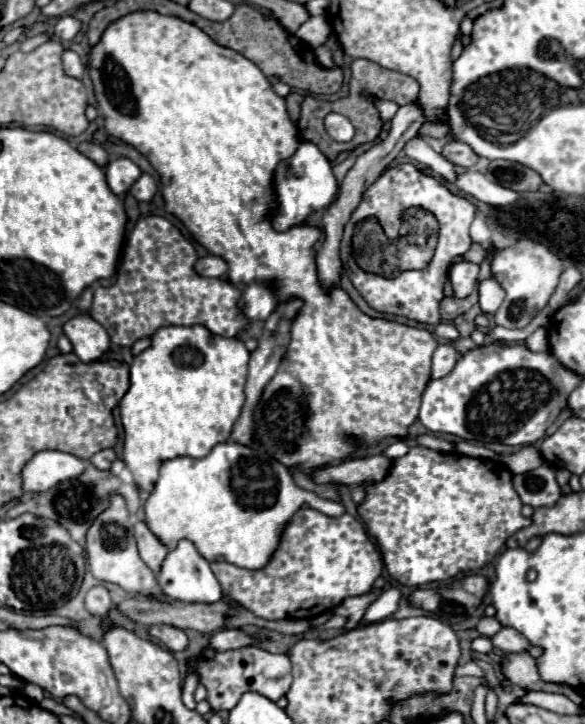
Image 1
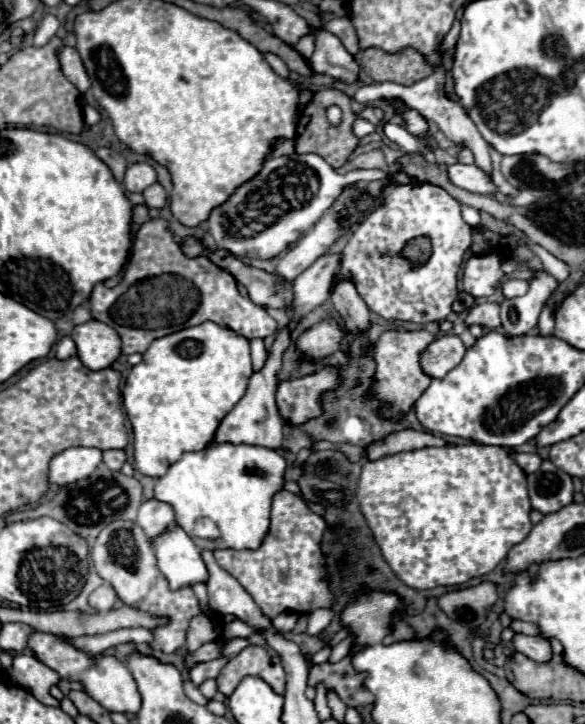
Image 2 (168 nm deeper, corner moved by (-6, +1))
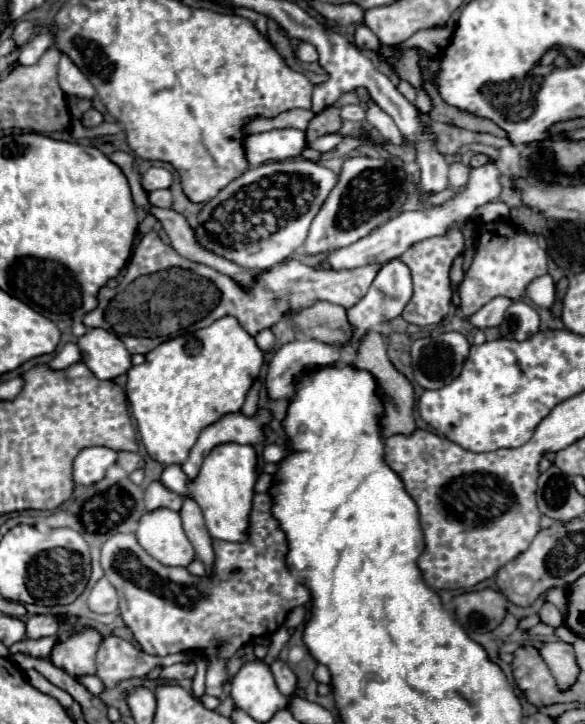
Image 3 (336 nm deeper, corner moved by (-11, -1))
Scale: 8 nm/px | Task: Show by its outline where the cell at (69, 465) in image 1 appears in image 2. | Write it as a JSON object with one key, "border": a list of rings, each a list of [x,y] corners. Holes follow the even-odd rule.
{"border":[[[67,448],[49,462],[49,482],[67,486],[93,474],[103,460],[99,448]]]}

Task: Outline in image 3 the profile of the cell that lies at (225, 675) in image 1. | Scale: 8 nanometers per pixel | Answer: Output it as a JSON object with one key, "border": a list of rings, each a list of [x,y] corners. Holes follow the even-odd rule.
{"border":[[[276,658],[276,660],[270,664],[270,670],[272,670],[272,674],[274,674],[274,680],[276,680],[278,690],[280,690],[284,696],[292,696],[294,690],[296,690],[298,678],[296,678],[296,674],[288,668],[288,664]]]}

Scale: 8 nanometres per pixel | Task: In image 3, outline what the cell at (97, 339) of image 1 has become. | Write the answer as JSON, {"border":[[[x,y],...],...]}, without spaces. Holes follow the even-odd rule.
{"border":[[[90,328],[78,338],[78,346],[82,352],[82,362],[100,380],[114,380],[116,376],[126,374],[132,366],[130,352],[124,348],[122,340],[104,328]]]}

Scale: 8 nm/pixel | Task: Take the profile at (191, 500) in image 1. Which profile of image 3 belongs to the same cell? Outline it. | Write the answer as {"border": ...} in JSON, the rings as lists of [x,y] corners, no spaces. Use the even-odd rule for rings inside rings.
{"border":[[[220,444],[206,458],[196,478],[188,478],[180,466],[166,466],[162,472],[162,484],[180,494],[182,498],[192,498],[198,502],[208,534],[214,540],[240,542],[248,538],[248,512],[252,512],[254,486],[258,480],[258,458],[252,446],[240,444]]]}

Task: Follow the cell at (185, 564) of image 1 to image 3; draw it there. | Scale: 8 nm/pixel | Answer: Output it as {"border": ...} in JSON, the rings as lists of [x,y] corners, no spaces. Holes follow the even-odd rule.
{"border":[[[168,508],[146,512],[140,518],[136,538],[140,546],[164,566],[188,568],[196,556],[188,536],[184,536],[180,514]]]}

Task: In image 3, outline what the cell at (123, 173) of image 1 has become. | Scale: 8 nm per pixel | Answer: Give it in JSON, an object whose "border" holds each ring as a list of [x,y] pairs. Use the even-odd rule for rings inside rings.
{"border":[[[154,166],[142,174],[142,188],[146,192],[158,190],[158,188],[170,188],[170,184],[172,184],[172,174],[166,168]]]}

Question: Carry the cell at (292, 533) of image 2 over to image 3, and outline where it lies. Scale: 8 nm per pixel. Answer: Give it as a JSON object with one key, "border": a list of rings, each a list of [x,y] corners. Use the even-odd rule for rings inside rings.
{"border":[[[268,492],[254,496],[250,514],[252,532],[246,542],[214,540],[216,578],[194,578],[186,568],[168,568],[140,548],[134,534],[118,532],[102,546],[100,564],[120,598],[120,616],[132,630],[140,648],[152,656],[184,650],[202,650],[208,658],[208,696],[220,696],[226,680],[226,662],[244,644],[280,628],[288,612],[310,602],[310,590],[286,564],[288,542],[270,512],[274,498]],[[176,582],[176,590],[174,590]],[[176,592],[176,596],[174,596]]]}

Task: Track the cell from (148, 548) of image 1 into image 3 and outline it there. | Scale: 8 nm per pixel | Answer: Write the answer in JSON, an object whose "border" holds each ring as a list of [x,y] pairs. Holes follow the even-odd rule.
{"border":[[[152,482],[146,488],[144,502],[146,502],[148,512],[154,512],[156,508],[172,508],[174,512],[180,512],[180,508],[182,508],[182,496],[170,492],[160,482]]]}

